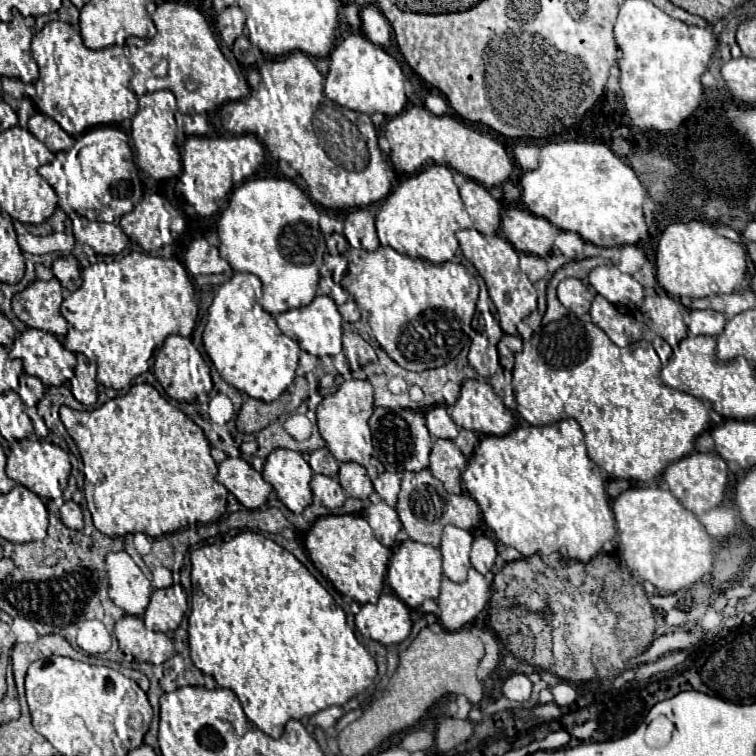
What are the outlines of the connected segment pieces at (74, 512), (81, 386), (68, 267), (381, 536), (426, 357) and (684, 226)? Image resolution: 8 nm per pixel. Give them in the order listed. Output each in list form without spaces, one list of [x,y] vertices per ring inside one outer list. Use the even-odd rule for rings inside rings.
[[[64,501],[64,505],[60,507],[60,519],[70,529],[82,527],[82,511],[74,501]]]
[[[77,354],[76,359],[74,377],[70,379],[71,392],[80,403],[92,406],[98,399],[97,371],[94,371],[97,366],[82,354]]]
[[[62,255],[52,263],[52,273],[60,281],[60,285],[68,291],[76,291],[82,285],[82,275],[80,275],[80,265],[76,257],[72,255]]]
[[[376,499],[368,505],[366,509],[366,521],[370,523],[370,527],[374,529],[376,533],[376,539],[386,545],[386,547],[392,547],[392,543],[396,541],[396,533],[400,531],[402,523],[398,519],[398,513],[386,505],[384,501]]]
[[[378,247],[376,251],[350,249],[346,255],[348,273],[342,279],[342,287],[354,297],[358,307],[368,313],[372,335],[398,365],[408,371],[426,371],[446,365],[462,351],[470,339],[470,323],[478,303],[478,281],[464,265],[452,261],[430,263],[420,257],[402,255],[392,247]]]
[[[688,221],[672,223],[664,229],[656,249],[656,279],[672,297],[708,297],[720,293],[736,293],[742,289],[746,275],[746,251],[718,235],[708,223]]]

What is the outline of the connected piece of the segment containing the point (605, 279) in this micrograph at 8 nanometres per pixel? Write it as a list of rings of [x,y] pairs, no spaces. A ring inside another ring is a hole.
[[[600,265],[592,269],[588,281],[602,297],[606,297],[614,305],[624,305],[628,309],[642,307],[644,301],[642,285],[634,277],[622,273],[616,265]]]

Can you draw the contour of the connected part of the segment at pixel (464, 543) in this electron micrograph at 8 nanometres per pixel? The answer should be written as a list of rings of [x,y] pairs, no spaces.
[[[446,525],[442,533],[442,559],[444,559],[444,575],[454,581],[462,583],[466,581],[466,573],[470,569],[470,545],[472,545],[472,533],[458,529],[454,525]]]

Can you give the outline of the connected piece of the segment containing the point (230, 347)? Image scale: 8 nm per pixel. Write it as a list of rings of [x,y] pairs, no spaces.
[[[234,273],[214,295],[202,341],[216,371],[228,385],[268,403],[294,381],[300,347],[278,329],[274,317],[262,309],[261,299],[262,283],[256,275]]]

